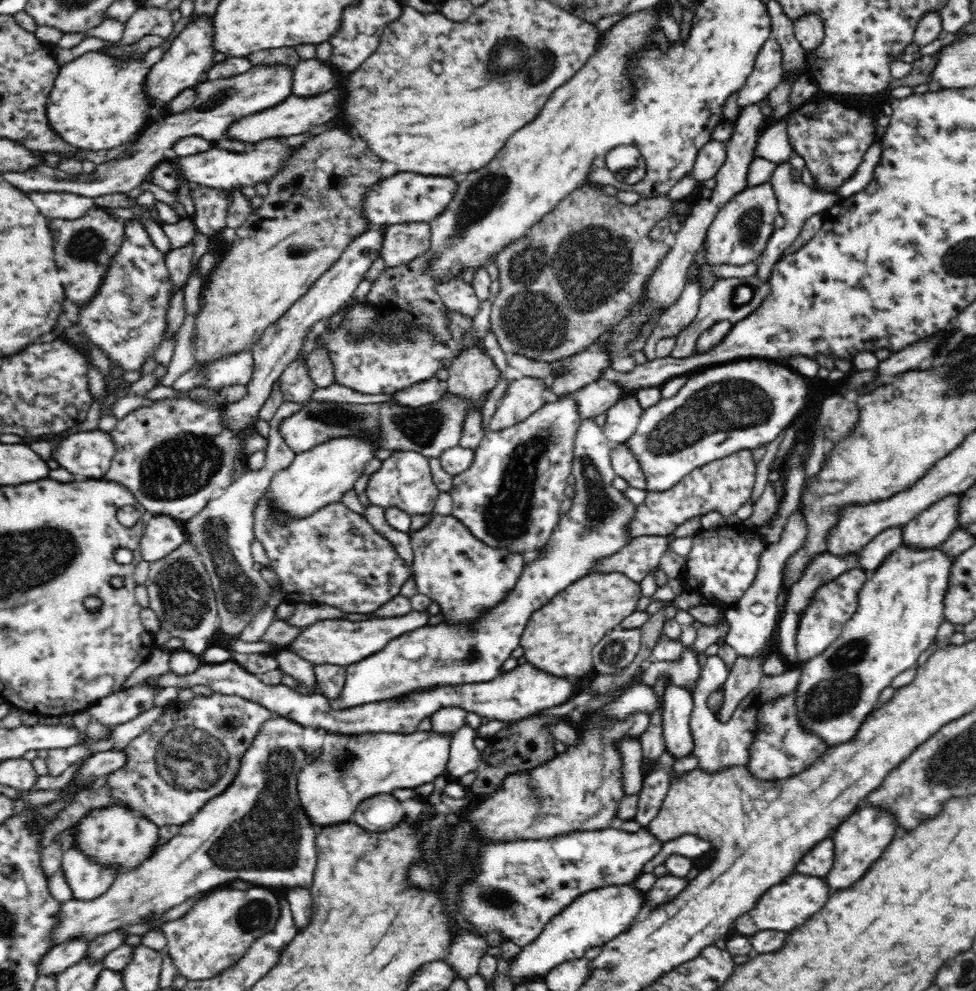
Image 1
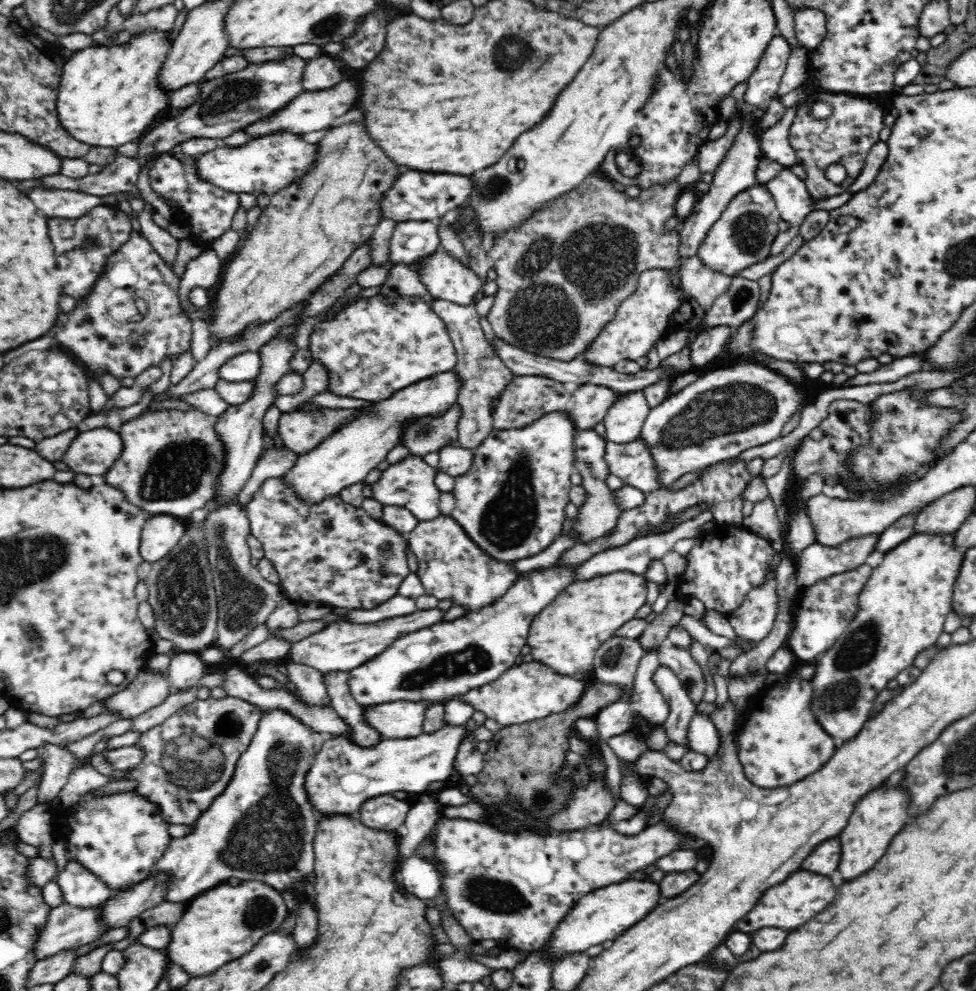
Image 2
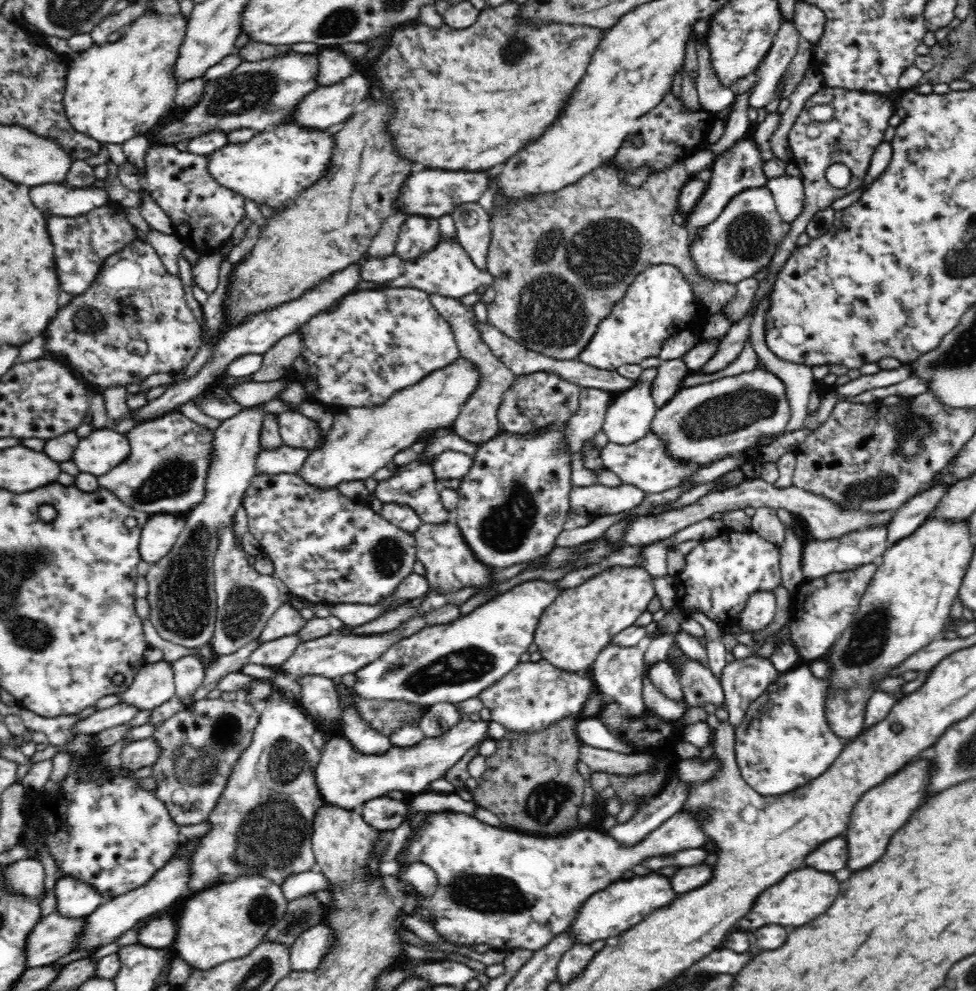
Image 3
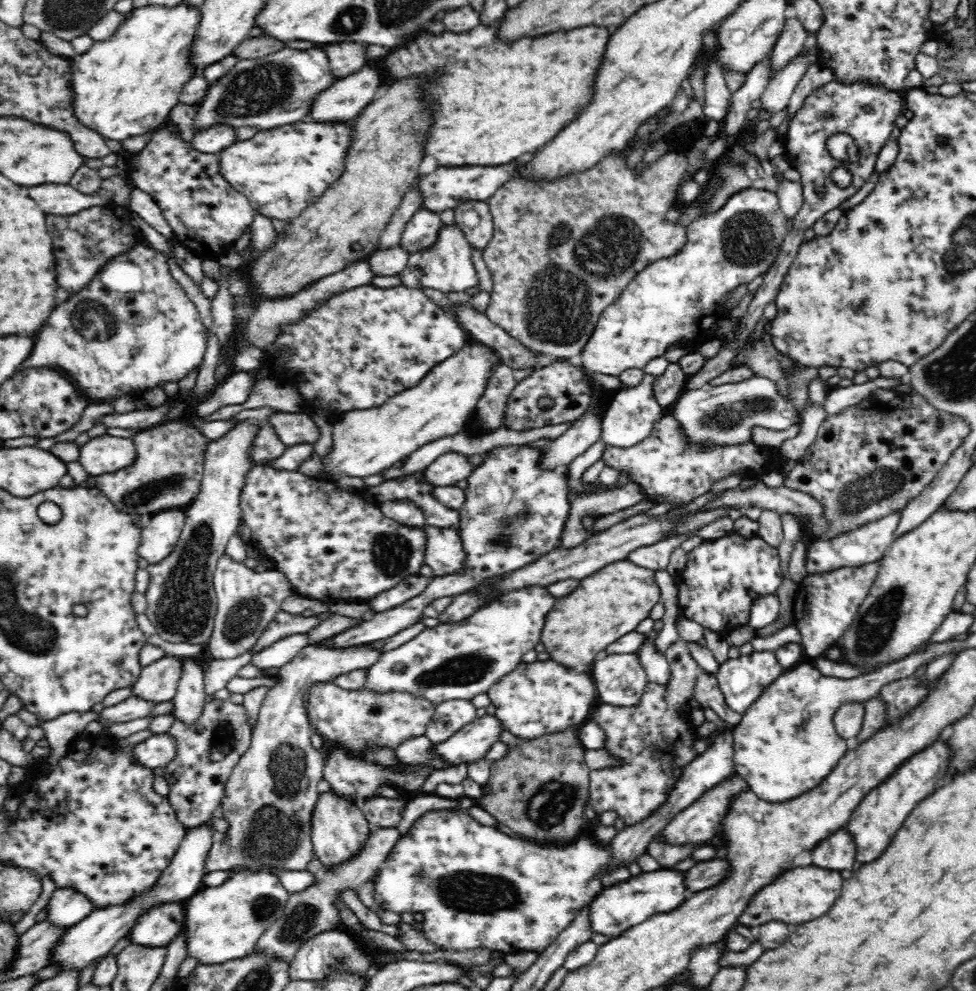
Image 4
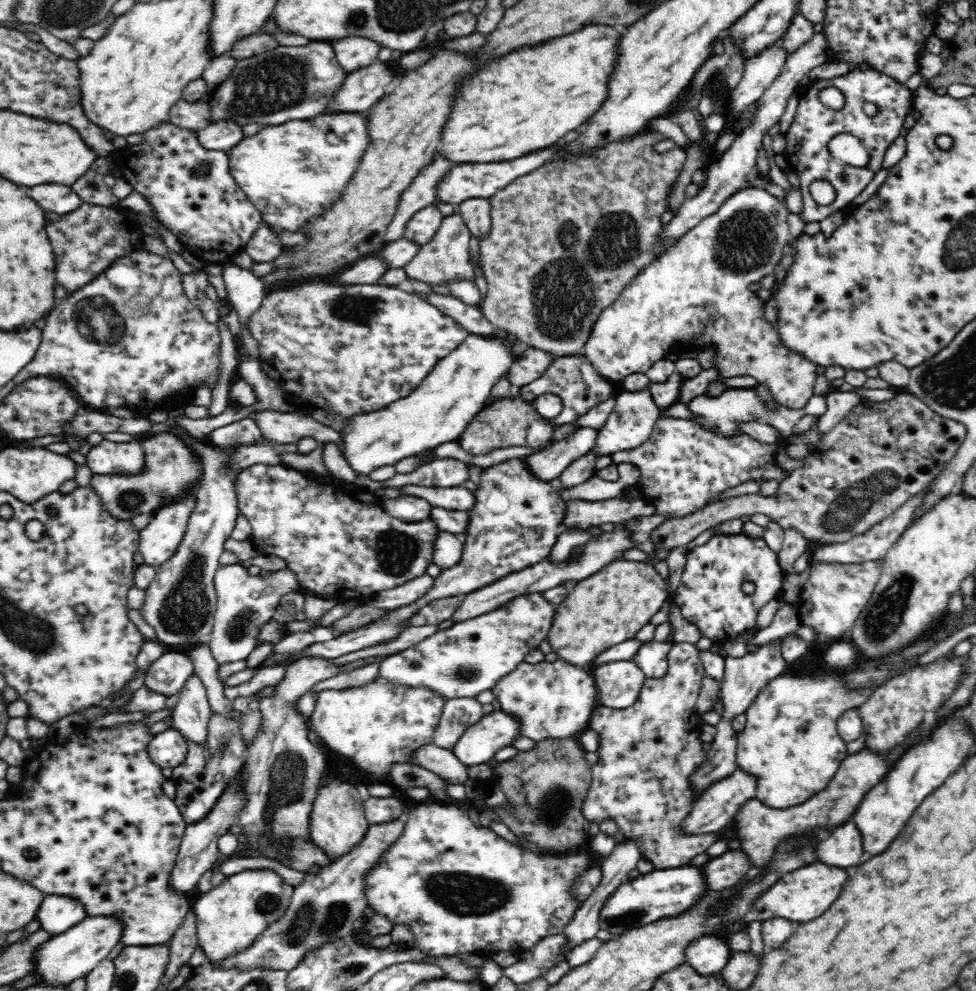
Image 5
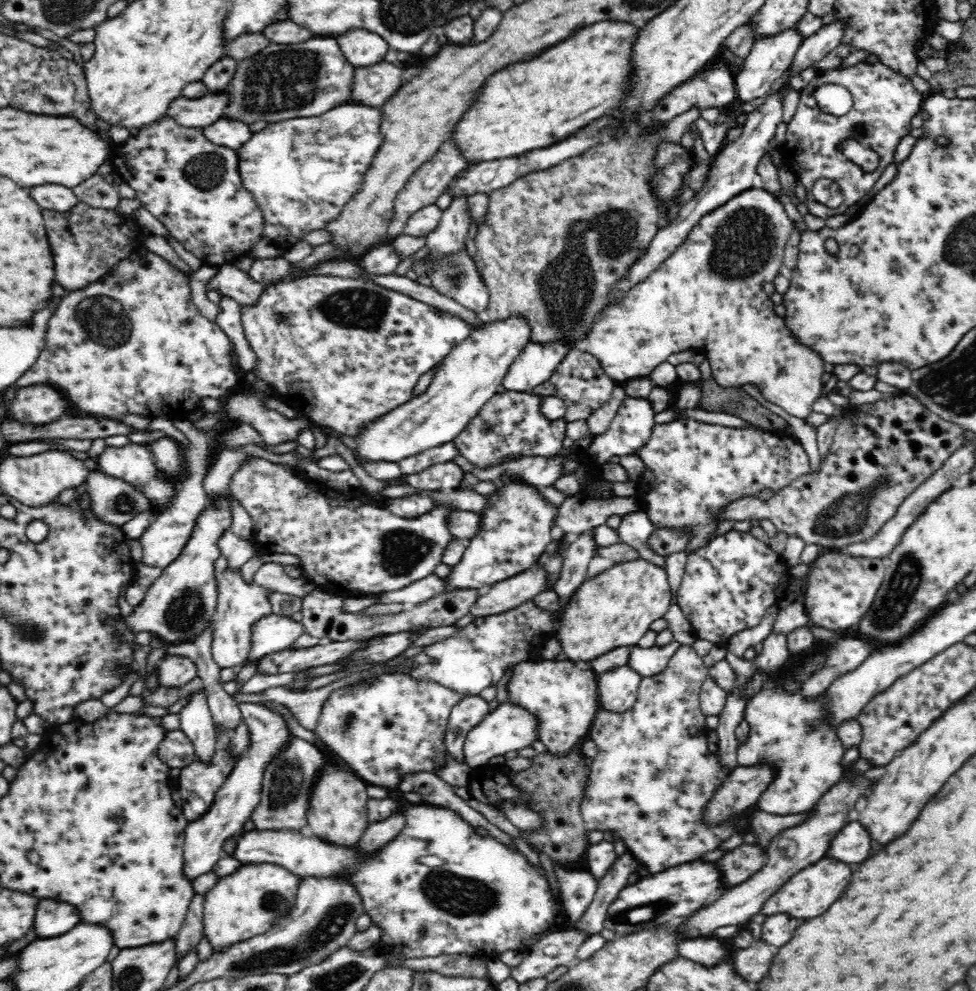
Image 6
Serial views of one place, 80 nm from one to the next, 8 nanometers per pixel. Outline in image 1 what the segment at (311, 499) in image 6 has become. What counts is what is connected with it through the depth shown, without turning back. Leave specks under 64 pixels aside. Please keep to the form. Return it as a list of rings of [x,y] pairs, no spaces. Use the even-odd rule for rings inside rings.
[[[267,490],[254,506],[254,536],[265,548],[270,566],[275,570],[289,602],[320,603],[339,608],[343,613],[368,614],[400,595],[405,580],[410,578],[410,567],[400,557],[396,547],[376,531],[364,514],[349,509],[341,500],[316,510],[304,518],[289,518],[275,506]]]

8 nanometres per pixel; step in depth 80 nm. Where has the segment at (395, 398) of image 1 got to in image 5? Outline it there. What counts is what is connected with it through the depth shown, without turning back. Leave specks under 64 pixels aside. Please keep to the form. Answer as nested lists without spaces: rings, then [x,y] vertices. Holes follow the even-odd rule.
[[[509,332],[492,336],[469,335],[448,356],[439,360],[430,374],[411,395],[393,402],[385,409],[352,417],[340,432],[343,435],[343,454],[356,472],[370,474],[372,470],[396,464],[404,458],[420,455],[444,442],[457,441],[470,421],[483,409],[495,384],[509,371],[515,361],[514,348],[521,345],[519,338]]]

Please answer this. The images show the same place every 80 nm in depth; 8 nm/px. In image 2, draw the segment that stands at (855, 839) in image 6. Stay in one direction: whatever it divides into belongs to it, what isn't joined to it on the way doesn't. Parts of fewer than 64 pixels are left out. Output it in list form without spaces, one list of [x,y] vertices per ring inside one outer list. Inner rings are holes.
[[[838,837],[821,842],[804,860],[801,868],[830,876],[837,870],[841,859],[841,842]]]

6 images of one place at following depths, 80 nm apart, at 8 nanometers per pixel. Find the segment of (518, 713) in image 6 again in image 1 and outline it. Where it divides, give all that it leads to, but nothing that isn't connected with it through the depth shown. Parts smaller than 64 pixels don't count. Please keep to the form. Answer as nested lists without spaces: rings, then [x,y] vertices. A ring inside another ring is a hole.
[[[416,732],[416,734],[374,734],[344,735],[327,733],[321,747],[321,754],[312,763],[304,765],[297,778],[298,795],[302,807],[317,828],[346,822],[360,804],[372,796],[391,794],[398,789],[414,789],[439,776],[447,776],[447,764],[451,740],[456,733]]]

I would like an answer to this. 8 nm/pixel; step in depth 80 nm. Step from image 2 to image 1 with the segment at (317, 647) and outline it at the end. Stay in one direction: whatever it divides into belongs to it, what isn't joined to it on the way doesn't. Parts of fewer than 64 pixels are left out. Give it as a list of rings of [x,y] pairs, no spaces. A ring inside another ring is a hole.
[[[410,611],[408,614],[395,617],[380,617],[377,619],[366,619],[365,621],[350,621],[344,619],[330,619],[315,622],[308,625],[298,635],[294,642],[291,642],[287,647],[298,653],[303,660],[310,662],[315,666],[352,666],[356,662],[368,655],[376,654],[382,650],[388,642],[406,634],[407,632],[416,630],[417,628],[428,625],[429,619],[432,616],[426,611]]]

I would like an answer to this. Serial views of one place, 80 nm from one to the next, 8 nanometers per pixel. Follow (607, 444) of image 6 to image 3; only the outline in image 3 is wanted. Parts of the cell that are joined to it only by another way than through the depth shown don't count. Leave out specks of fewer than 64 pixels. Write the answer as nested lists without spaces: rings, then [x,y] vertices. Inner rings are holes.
[[[644,369],[638,382],[628,390],[615,393],[613,400],[605,412],[605,419],[601,428],[609,442],[627,445],[648,434],[651,422],[659,409],[652,398],[651,386],[657,376],[657,369]]]

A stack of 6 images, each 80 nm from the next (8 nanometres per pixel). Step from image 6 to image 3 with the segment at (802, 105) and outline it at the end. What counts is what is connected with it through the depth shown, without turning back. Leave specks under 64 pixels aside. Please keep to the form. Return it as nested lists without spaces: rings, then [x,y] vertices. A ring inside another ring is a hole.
[[[825,85],[805,102],[805,107],[799,112],[788,134],[788,146],[792,149],[793,162],[800,169],[803,180],[804,210],[790,223],[789,232],[783,236],[773,260],[766,269],[766,276],[759,281],[758,290],[750,304],[750,311],[738,323],[734,323],[727,334],[718,341],[718,348],[714,352],[714,356],[700,368],[699,374],[708,375],[718,372],[730,366],[738,358],[745,343],[749,340],[752,318],[756,316],[758,307],[764,306],[764,300],[769,300],[769,296],[776,286],[778,273],[784,268],[786,262],[790,261],[792,254],[795,254],[798,240],[800,240],[799,236],[806,232],[806,227],[812,222],[812,218],[822,210],[833,208],[836,200],[852,194],[854,190],[864,185],[874,150],[885,141],[884,133],[890,126],[888,120],[896,112],[894,105],[894,101],[890,99],[888,93],[832,88]],[[816,104],[830,104],[834,110],[833,118],[829,121],[816,121],[812,118],[810,108]],[[836,163],[842,163],[851,170],[852,182],[846,188],[835,188],[826,179],[826,169]]]

